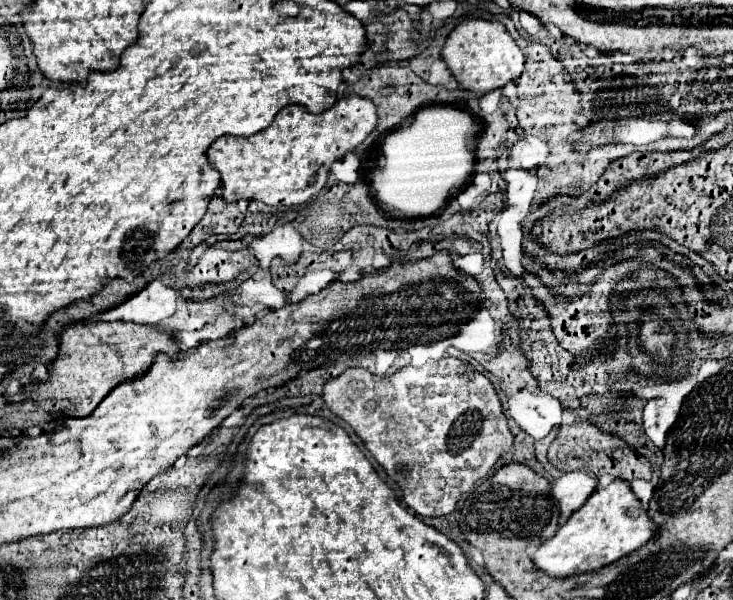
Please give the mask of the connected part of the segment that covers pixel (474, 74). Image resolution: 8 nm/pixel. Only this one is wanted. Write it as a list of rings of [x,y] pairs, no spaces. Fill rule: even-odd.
[[[478,18],[478,20],[464,20],[462,24],[458,24],[450,32],[442,48],[442,58],[450,68],[452,76],[458,80],[460,88],[470,90],[478,96],[484,96],[496,88],[504,88],[508,82],[520,78],[520,74],[524,72],[522,50],[510,38],[504,24],[496,20]]]

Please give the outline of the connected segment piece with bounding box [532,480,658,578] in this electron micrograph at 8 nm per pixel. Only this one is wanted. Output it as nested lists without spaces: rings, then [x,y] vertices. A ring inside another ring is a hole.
[[[614,480],[606,488],[598,488],[588,498],[588,502],[578,508],[564,526],[560,526],[554,538],[536,548],[532,560],[538,570],[550,576],[564,578],[578,572],[604,568],[644,546],[650,538],[656,536],[656,532],[658,526],[648,518],[642,502],[634,496],[630,484],[624,480]]]

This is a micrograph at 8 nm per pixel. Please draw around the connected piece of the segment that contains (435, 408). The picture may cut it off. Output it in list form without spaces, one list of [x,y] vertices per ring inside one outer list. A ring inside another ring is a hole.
[[[440,358],[436,362],[428,362],[424,364],[422,368],[414,368],[414,366],[406,366],[402,370],[398,370],[396,374],[392,376],[374,376],[370,374],[368,370],[364,368],[348,368],[344,374],[340,374],[338,378],[330,380],[326,386],[324,386],[324,402],[326,406],[338,416],[342,418],[344,422],[348,422],[352,426],[352,430],[364,440],[366,448],[372,452],[372,456],[376,458],[376,462],[386,470],[386,474],[400,486],[402,490],[402,498],[404,502],[420,516],[432,516],[432,518],[438,518],[438,516],[444,516],[444,514],[450,514],[454,508],[456,508],[456,502],[460,500],[462,494],[466,494],[472,484],[476,484],[480,478],[484,478],[492,468],[494,464],[498,462],[498,458],[508,452],[512,448],[512,434],[510,434],[510,428],[508,428],[508,420],[502,412],[502,404],[500,404],[500,398],[492,386],[492,382],[480,374],[474,366],[458,360],[458,358]]]

